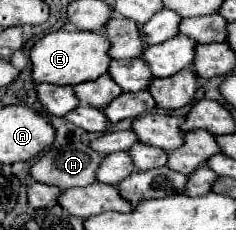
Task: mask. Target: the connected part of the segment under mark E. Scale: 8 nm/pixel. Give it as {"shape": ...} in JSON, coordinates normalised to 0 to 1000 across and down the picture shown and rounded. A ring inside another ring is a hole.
{"shape":[[[271,126],[237,143],[203,143],[178,161],[127,222],[136,257],[136,326],[153,361],[237,361],[237,370],[331,370],[356,352],[415,343],[458,317],[458,274],[475,248],[458,239],[466,178],[441,143],[407,135],[339,135],[339,126]]]}

